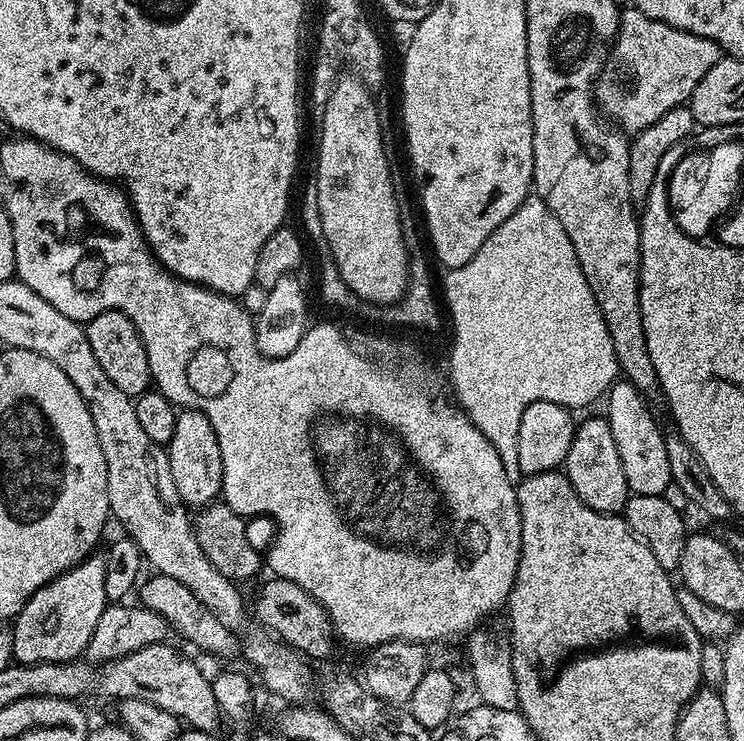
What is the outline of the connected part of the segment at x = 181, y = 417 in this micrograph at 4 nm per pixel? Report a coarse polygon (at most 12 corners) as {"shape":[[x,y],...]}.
{"shape":[[176,413],[166,446],[181,504],[199,510],[224,486],[210,418]]}

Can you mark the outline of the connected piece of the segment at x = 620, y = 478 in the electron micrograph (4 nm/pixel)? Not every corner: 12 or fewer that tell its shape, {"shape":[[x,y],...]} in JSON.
{"shape":[[603,415],[575,425],[562,471],[590,510],[623,513],[628,479]]}

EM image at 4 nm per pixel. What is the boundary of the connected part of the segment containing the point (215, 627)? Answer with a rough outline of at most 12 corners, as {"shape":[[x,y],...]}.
{"shape":[[152,574],[139,603],[196,650],[237,655],[237,637],[169,576]]}

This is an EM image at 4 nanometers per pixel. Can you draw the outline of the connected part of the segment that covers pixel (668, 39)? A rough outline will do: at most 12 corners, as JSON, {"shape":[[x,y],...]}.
{"shape":[[621,11],[594,96],[621,133],[687,105],[710,38]]}

